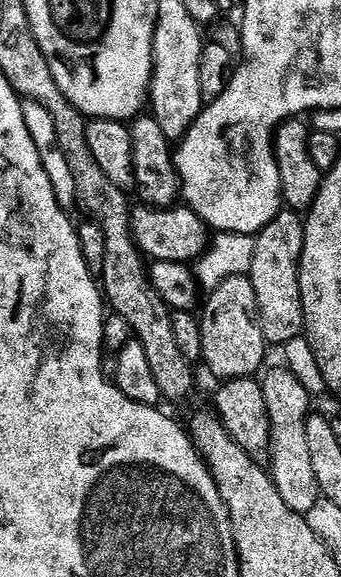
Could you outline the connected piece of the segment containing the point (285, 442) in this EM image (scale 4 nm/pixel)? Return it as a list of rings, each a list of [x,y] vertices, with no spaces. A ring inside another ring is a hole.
[[[283,365],[276,371],[269,372],[267,376],[262,376],[261,382],[271,426],[269,474],[281,501],[285,501],[289,509],[305,517],[321,498],[317,477],[313,474],[313,461],[309,458],[309,445],[305,442],[305,425],[312,410],[313,396],[299,383],[295,374]]]

